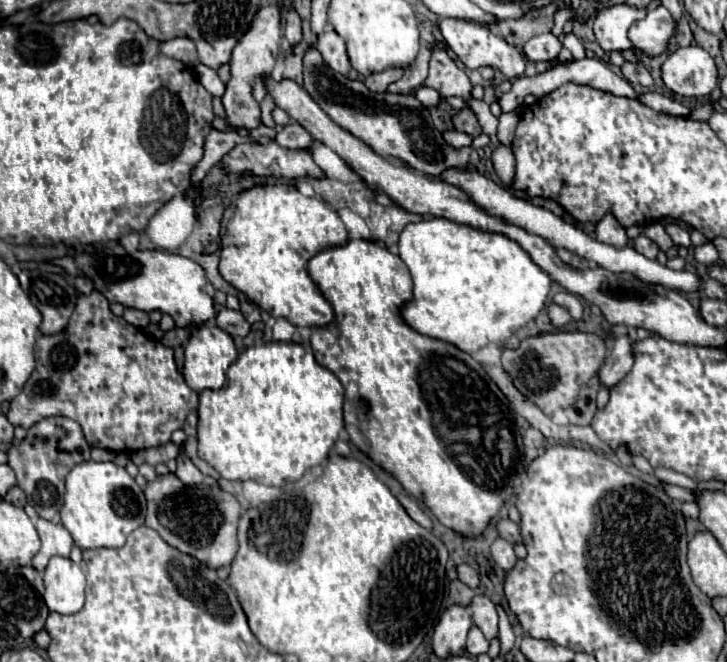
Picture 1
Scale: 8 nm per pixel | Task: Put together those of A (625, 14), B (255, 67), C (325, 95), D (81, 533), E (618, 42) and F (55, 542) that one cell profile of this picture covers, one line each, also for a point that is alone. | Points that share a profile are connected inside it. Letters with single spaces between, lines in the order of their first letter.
A E
B
C
D
F

